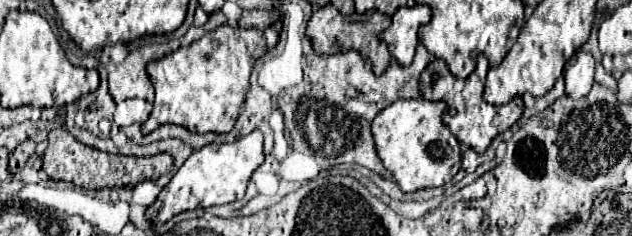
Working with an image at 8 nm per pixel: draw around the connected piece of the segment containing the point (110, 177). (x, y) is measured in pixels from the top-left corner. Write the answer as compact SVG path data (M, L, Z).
M65 128L53 130L49 134L49 148L43 154L43 170L51 180L65 180L73 182L75 186L87 188L87 190L99 190L99 188L119 188L119 186L135 186L143 180L157 180L161 174L167 174L173 170L173 156L169 152L161 152L147 158L133 158L133 156L119 156L119 154L107 154L97 148L85 146L79 142L71 132Z

